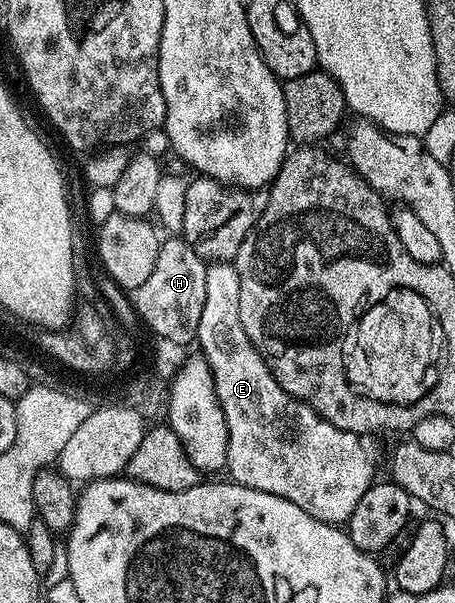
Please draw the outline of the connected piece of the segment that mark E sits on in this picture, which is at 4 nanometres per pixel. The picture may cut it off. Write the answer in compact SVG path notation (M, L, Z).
M215 262L205 267L203 314L195 346L213 374L213 387L227 430L225 470L232 481L299 504L324 522L348 523L355 504L374 481L369 454L358 435L335 428L306 402L292 398L275 380L259 352L247 340L239 320L236 265Z

